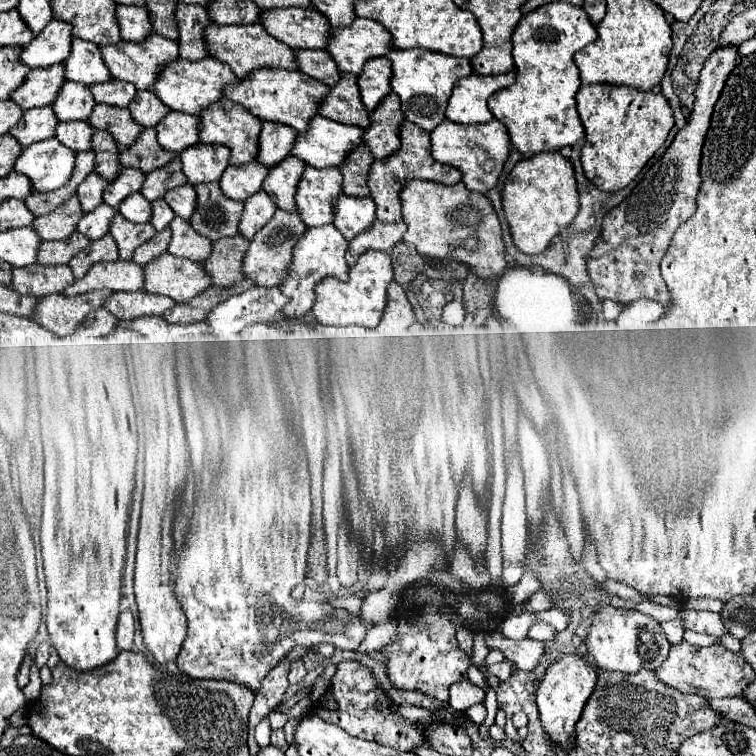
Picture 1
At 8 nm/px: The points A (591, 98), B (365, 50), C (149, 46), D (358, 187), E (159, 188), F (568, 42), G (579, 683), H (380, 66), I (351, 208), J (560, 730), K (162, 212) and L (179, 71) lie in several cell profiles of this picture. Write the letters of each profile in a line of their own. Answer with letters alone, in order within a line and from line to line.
A
B
C
D
E
F
G J
H
I
K
L

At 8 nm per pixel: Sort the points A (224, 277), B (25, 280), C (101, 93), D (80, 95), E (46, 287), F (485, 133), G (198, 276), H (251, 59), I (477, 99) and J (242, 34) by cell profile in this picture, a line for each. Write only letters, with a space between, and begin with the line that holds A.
A
B E
C
D
F
G
H J
I

